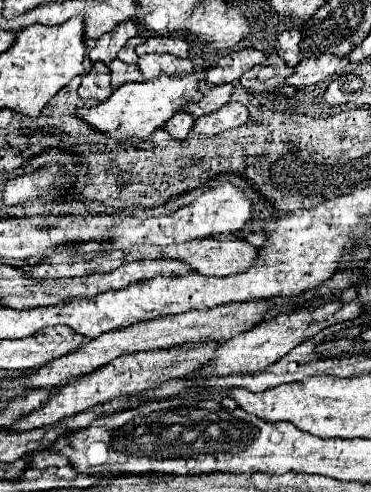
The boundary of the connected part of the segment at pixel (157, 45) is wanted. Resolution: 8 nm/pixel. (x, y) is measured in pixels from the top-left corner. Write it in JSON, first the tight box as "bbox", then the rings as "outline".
{"bbox":[136,37,188,59],"outline":[[[150,37],[136,47],[138,55],[146,53],[172,53],[180,59],[188,57],[188,43],[180,37]]]}

